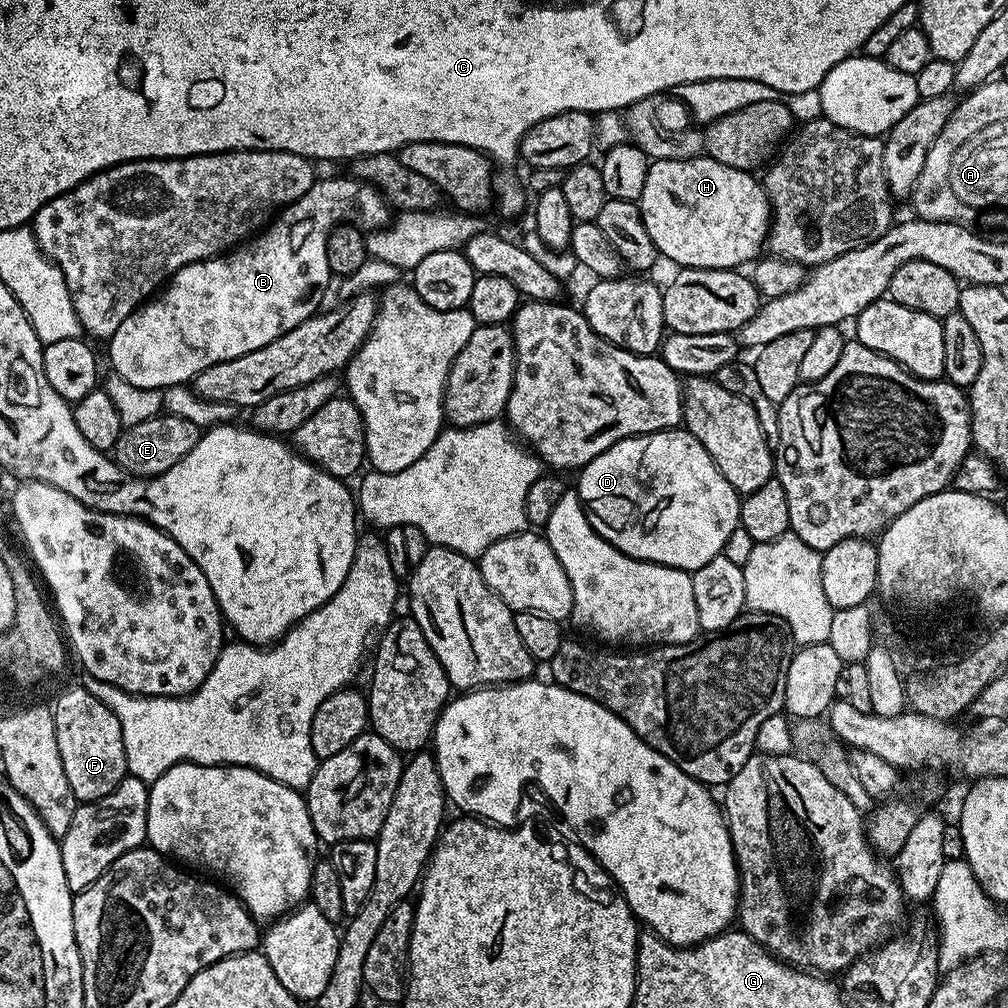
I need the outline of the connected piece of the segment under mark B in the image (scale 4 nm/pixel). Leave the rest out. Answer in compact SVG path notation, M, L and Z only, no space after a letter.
M351 175L332 176L316 183L289 204L247 242L208 260L182 266L155 293L154 298L134 309L107 341L111 371L136 387L165 390L187 385L206 366L242 358L254 350L274 342L320 308L321 293L329 287L330 271L326 260L328 235L336 225L356 225L361 230L383 228L389 223L390 205L379 190Z

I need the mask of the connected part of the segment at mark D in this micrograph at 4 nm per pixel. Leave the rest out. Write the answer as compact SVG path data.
M686 430L645 432L642 436L631 436L620 440L602 454L598 454L598 458L594 458L579 469L578 476L580 476L580 485L578 485L580 501L584 503L584 513L588 515L590 526L599 536L606 538L606 542L610 542L622 554L635 560L645 560L651 564L664 564L667 568L679 568L681 572L689 574L697 572L699 568L706 566L706 562L710 562L723 553L726 538L730 538L730 530L734 530L740 523L741 493L736 492L734 486L730 486L730 482L726 482L726 478L722 478L718 466L714 466L714 458L710 458L710 454L706 454L706 446L702 446L702 442L698 442L698 438L694 438L694 434L690 434Z

